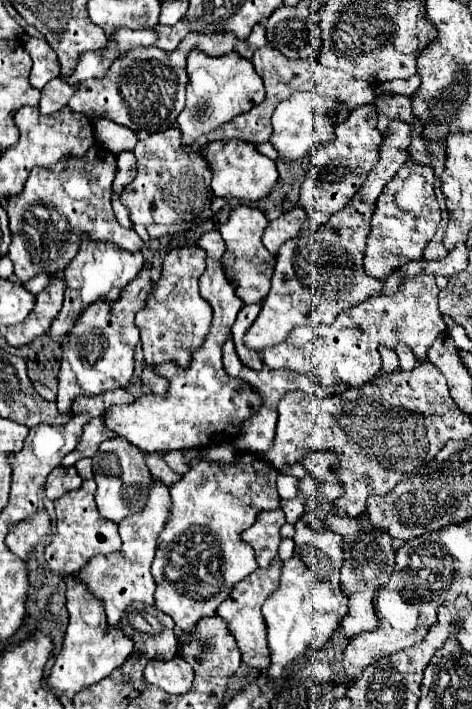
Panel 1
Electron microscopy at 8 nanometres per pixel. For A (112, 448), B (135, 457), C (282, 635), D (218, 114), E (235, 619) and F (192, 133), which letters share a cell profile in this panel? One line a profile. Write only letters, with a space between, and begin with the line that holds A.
A B
C
D F
E

